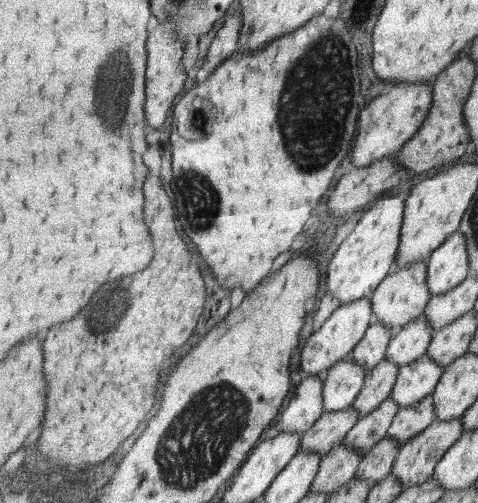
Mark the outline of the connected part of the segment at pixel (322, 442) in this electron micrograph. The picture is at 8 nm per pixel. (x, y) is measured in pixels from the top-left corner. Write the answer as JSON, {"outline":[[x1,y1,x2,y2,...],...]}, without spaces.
{"outline":[[353,406,337,413,324,412,316,424,305,433,301,450,312,450,320,452,323,457,327,456,335,446,345,441,349,432,358,424,359,418,359,411]]}

